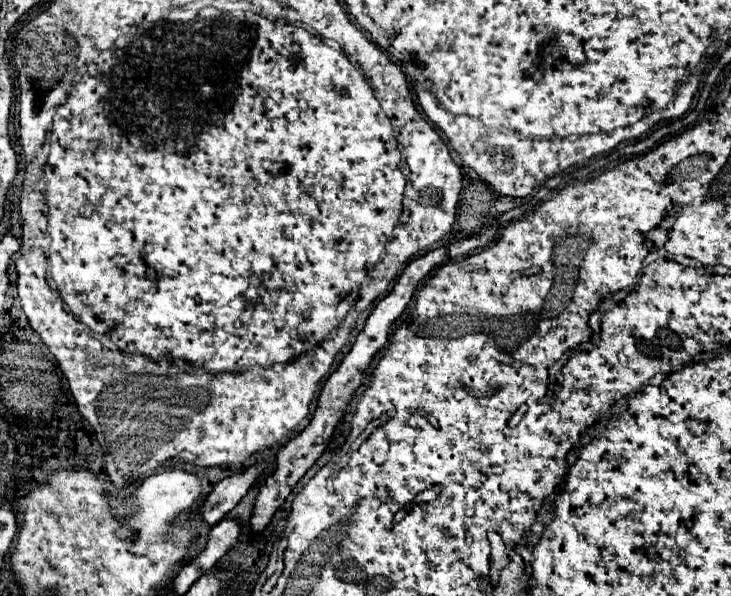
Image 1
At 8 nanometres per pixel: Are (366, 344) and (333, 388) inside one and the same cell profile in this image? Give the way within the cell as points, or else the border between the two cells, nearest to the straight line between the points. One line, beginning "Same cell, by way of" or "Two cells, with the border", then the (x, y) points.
Same cell, by way of (350, 367)

